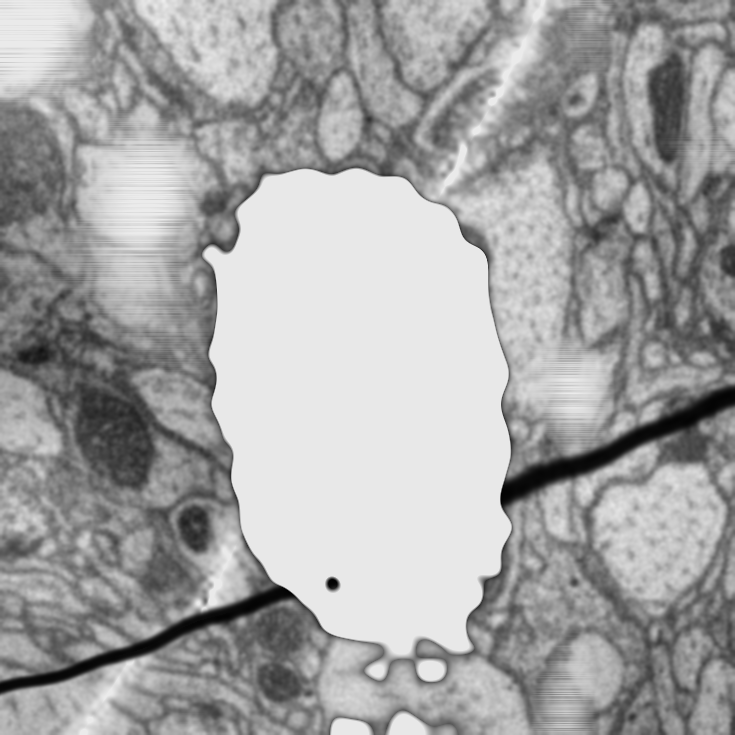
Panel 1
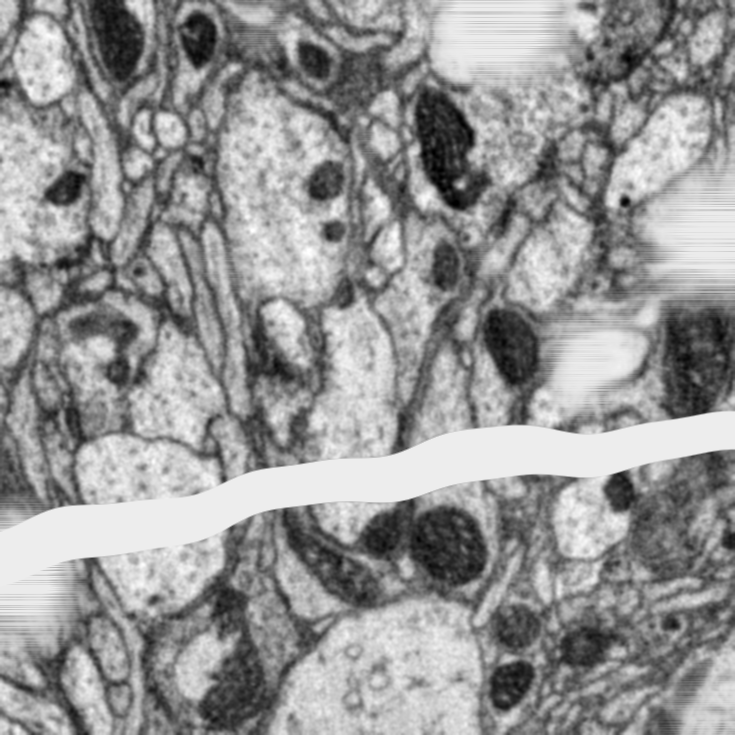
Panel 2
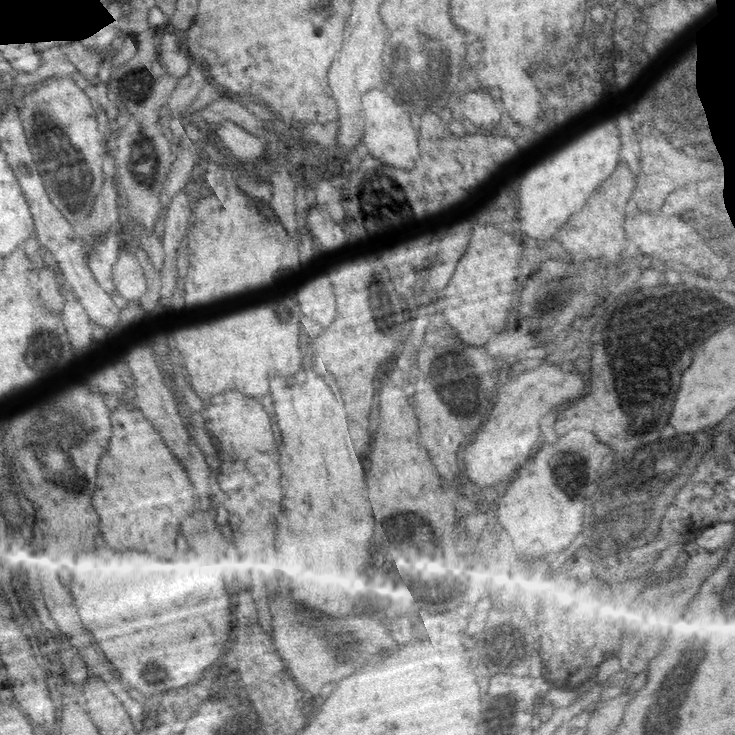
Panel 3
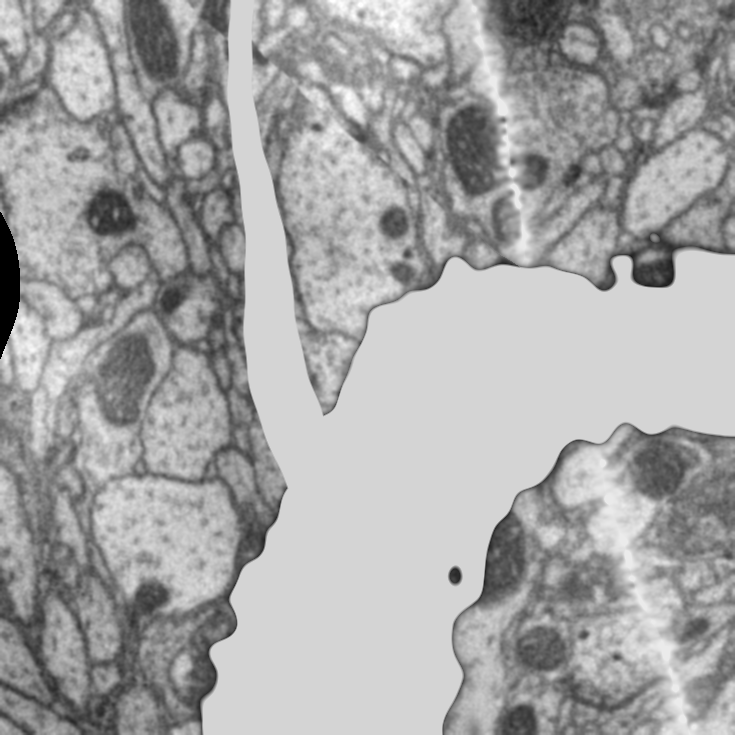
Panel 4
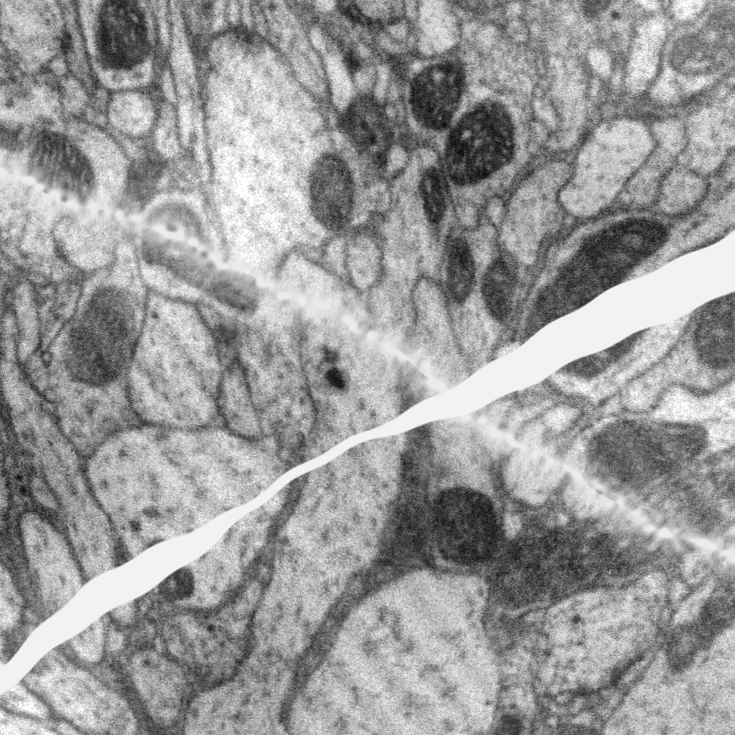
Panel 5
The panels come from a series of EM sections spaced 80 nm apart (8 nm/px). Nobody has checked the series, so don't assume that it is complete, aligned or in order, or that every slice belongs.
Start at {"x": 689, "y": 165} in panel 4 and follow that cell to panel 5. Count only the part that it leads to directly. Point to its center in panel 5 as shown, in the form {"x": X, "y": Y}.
{"x": 617, "y": 149}

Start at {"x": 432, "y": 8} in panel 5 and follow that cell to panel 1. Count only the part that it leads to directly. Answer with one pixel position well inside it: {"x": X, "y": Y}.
{"x": 342, "y": 120}

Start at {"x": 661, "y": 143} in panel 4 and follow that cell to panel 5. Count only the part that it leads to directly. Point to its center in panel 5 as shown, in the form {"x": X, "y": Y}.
{"x": 645, "y": 64}

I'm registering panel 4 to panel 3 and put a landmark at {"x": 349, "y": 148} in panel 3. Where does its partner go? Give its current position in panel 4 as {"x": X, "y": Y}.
{"x": 450, "y": 90}

